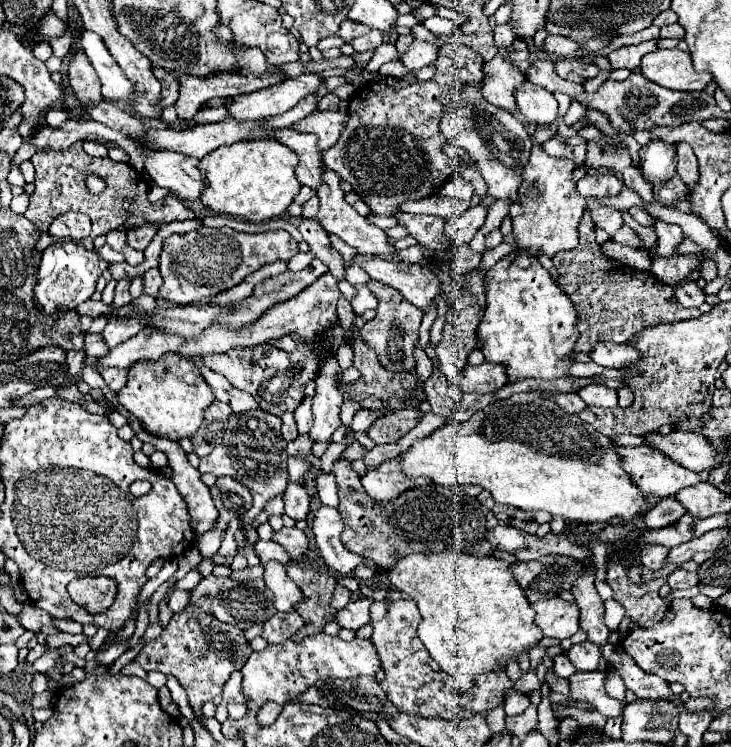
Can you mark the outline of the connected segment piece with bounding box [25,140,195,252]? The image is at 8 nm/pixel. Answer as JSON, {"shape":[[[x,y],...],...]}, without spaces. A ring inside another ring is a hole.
{"shape":[[[83,142],[71,144],[67,150],[49,150],[49,152],[35,152],[31,158],[35,166],[35,192],[31,194],[31,204],[25,212],[25,218],[31,220],[41,236],[37,240],[37,250],[41,252],[49,244],[55,242],[53,236],[49,236],[49,224],[63,212],[77,210],[87,214],[93,220],[93,232],[81,240],[85,248],[93,248],[93,238],[97,234],[107,234],[111,230],[119,228],[137,228],[147,222],[173,222],[173,220],[193,220],[195,214],[189,210],[187,204],[183,204],[175,196],[167,196],[155,204],[147,200],[147,182],[139,174],[139,184],[137,184],[137,170],[133,170],[125,162],[113,162],[111,158],[95,158],[89,156],[83,150]],[[87,174],[97,174],[103,176],[107,182],[107,188],[101,194],[89,194],[85,188],[85,176]]]}

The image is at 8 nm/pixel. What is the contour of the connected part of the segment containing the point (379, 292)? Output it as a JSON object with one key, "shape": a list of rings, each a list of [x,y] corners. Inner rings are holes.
{"shape":[[[371,280],[369,282],[369,288],[371,292],[379,298],[379,308],[377,308],[377,316],[367,322],[363,328],[361,328],[361,336],[363,340],[377,352],[377,356],[382,366],[385,366],[387,370],[400,372],[413,372],[415,370],[415,358],[413,358],[413,346],[417,342],[417,330],[421,326],[421,318],[423,318],[423,312],[419,308],[415,308],[411,302],[407,302],[397,290],[393,290],[391,286],[385,286],[377,280]],[[393,332],[397,332],[401,336],[401,360],[399,362],[393,362],[389,358],[389,340],[393,338]]]}

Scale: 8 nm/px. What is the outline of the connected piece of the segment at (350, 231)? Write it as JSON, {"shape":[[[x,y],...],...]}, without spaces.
{"shape":[[[325,170],[323,174],[323,184],[321,188],[317,190],[317,196],[321,200],[321,206],[319,206],[319,214],[317,214],[317,220],[319,224],[329,232],[329,234],[335,234],[339,236],[341,240],[345,240],[349,246],[353,246],[359,254],[373,254],[381,260],[393,260],[397,256],[397,250],[389,244],[389,238],[387,234],[377,228],[375,224],[367,222],[363,216],[359,216],[343,198],[343,190],[339,186],[339,176],[333,172],[333,170]]]}

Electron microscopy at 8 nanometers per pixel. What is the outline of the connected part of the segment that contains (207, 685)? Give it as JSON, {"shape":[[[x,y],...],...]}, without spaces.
{"shape":[[[187,606],[183,612],[173,614],[161,636],[145,644],[135,660],[145,670],[159,670],[163,674],[175,676],[187,690],[191,708],[201,714],[201,706],[207,700],[213,700],[213,696],[221,694],[223,684],[229,680],[231,672],[241,670],[247,662],[247,656],[251,656],[251,646],[245,640],[241,628],[223,624],[207,612]]]}

